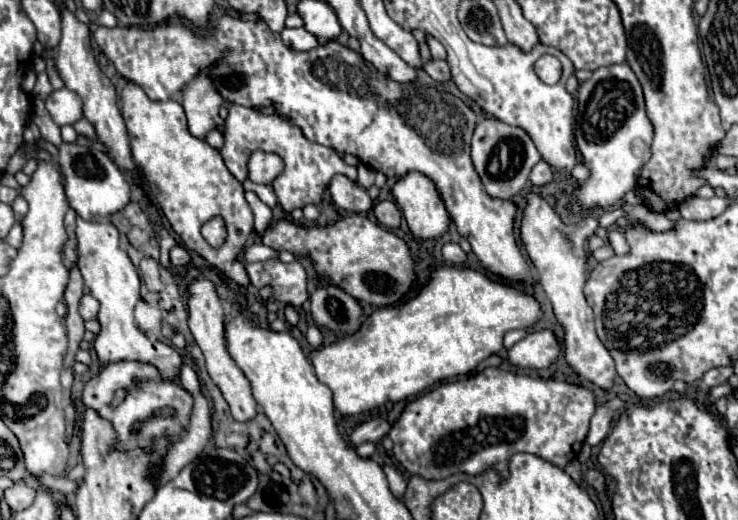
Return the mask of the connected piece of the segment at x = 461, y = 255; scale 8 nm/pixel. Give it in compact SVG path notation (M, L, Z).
M444 244L442 248L442 256L448 264L454 264L454 266L462 266L464 260L466 260L466 252L458 246L458 244Z

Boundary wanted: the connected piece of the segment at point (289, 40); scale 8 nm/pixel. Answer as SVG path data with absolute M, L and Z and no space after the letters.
M284 28L282 30L282 40L288 48L292 50L310 50L310 48L316 48L318 42L316 42L316 36L306 32L306 28Z

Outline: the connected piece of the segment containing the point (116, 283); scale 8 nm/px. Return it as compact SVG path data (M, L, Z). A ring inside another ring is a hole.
M78 216L76 238L78 238L78 268L90 294L100 302L98 320L102 324L102 330L94 340L98 360L102 364L120 360L150 362L160 370L164 378L174 380L182 364L182 356L178 354L178 350L164 342L150 342L134 324L134 306L140 300L140 276L128 254L120 248L116 226L112 222L88 222Z

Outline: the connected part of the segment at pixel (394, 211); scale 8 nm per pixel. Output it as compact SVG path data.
M382 200L382 202L376 202L374 204L374 216L378 218L378 222L386 228L398 228L400 226L400 220L402 220L402 214L398 210L398 206L390 200Z

